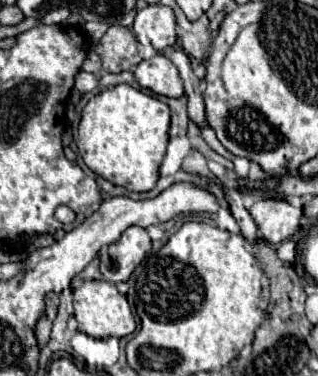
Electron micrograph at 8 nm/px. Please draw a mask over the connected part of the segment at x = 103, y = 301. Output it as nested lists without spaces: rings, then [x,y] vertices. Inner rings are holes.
[[[86,281],[74,289],[74,317],[78,321],[78,331],[98,339],[126,337],[136,329],[136,321],[126,297],[120,295],[116,285],[108,281]]]

